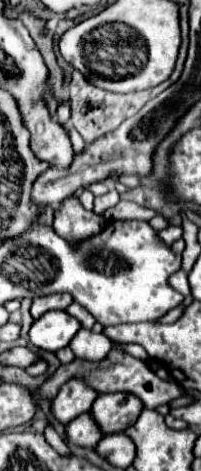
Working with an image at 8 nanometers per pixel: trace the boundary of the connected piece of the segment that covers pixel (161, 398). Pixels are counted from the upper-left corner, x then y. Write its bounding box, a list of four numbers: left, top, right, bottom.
[41,350,185,408]

